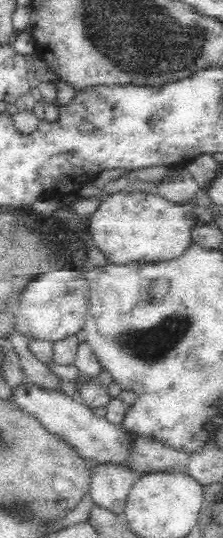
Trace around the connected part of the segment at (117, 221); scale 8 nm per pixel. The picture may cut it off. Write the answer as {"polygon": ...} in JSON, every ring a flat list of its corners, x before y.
{"polygon":[[117,191,105,198,87,225,88,241,103,253,107,263,128,264,158,259,173,259,191,242,191,229,196,222,189,207,147,191]]}

